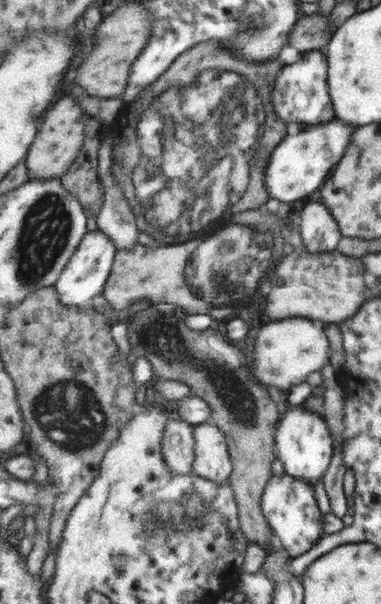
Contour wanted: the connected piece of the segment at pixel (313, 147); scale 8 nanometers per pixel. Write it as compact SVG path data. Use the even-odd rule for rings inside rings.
M334 119L325 124L304 127L297 135L287 135L269 159L265 184L271 193L270 197L281 203L292 203L318 191L349 150L354 129L354 126Z

